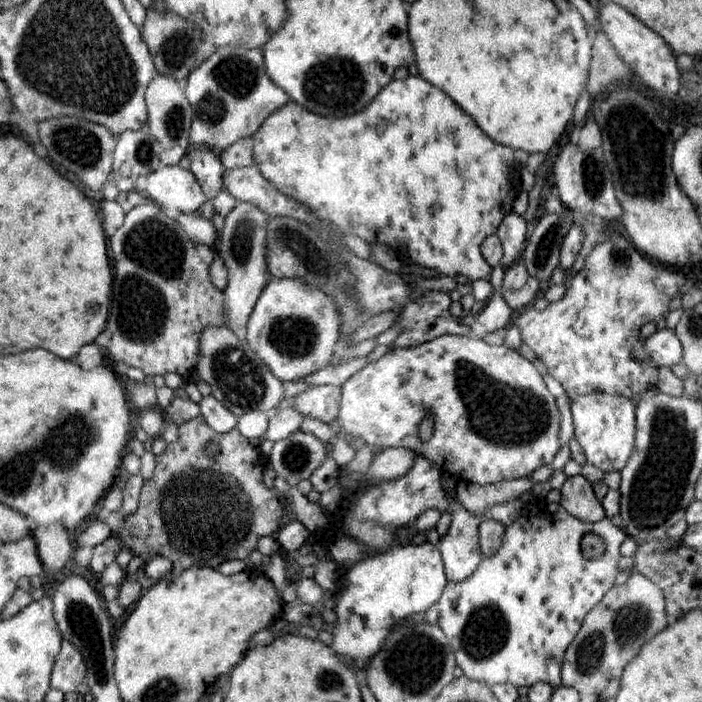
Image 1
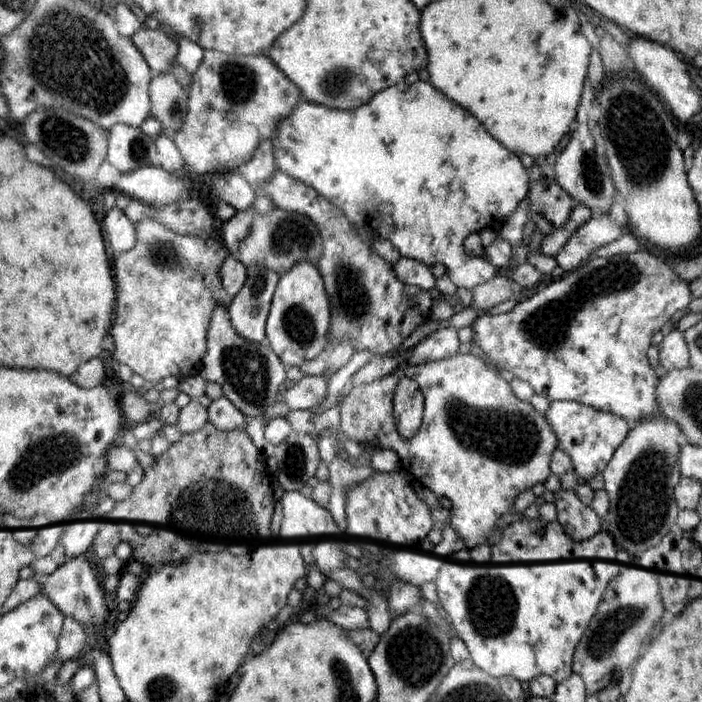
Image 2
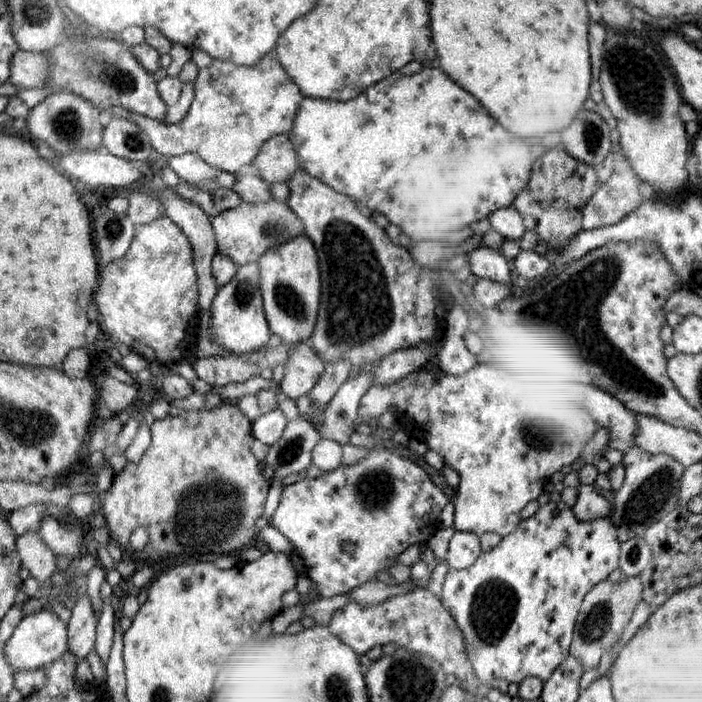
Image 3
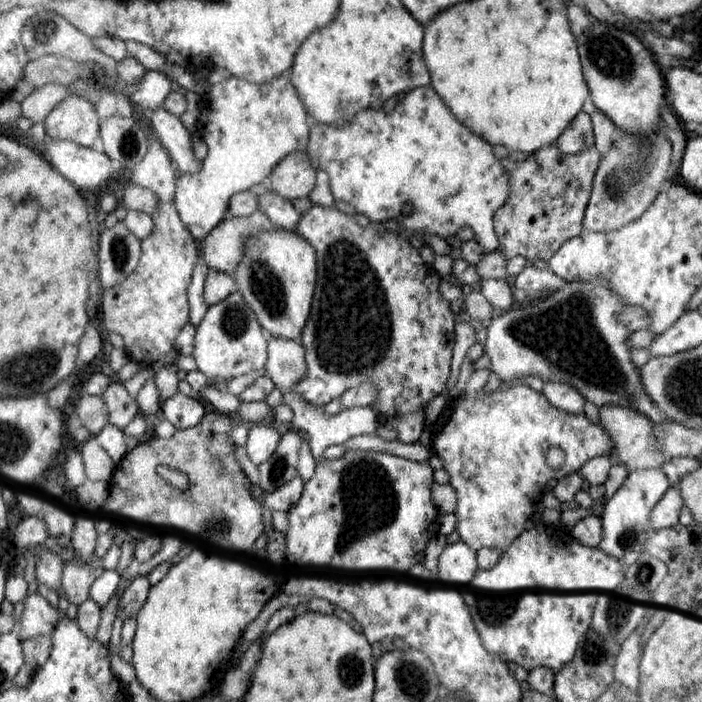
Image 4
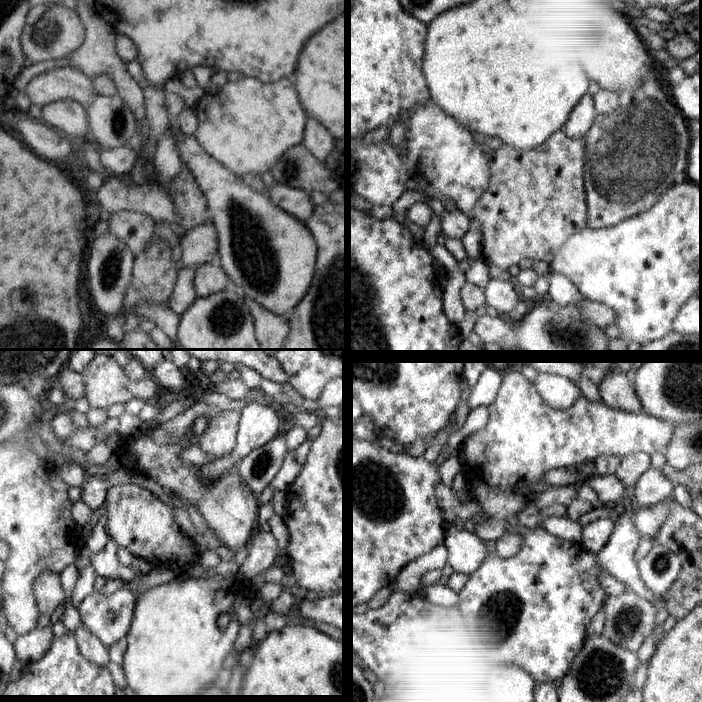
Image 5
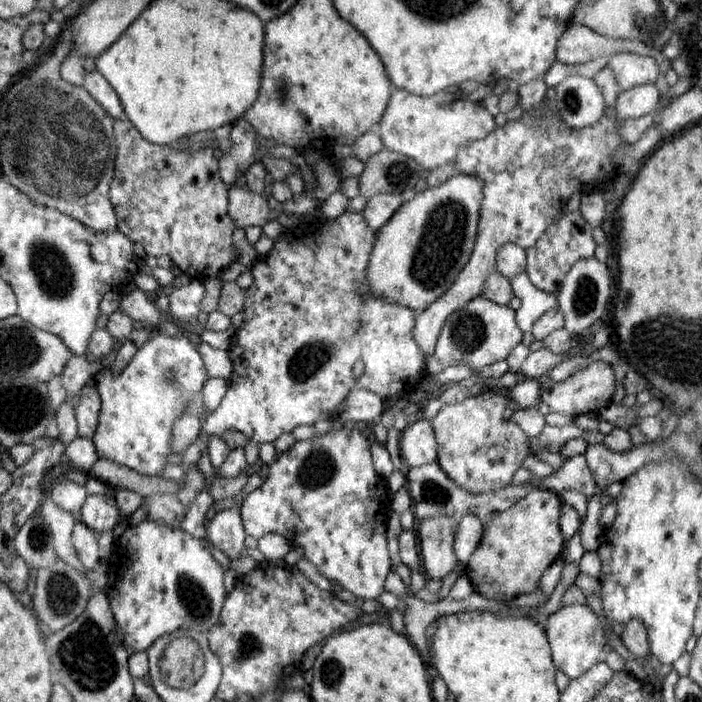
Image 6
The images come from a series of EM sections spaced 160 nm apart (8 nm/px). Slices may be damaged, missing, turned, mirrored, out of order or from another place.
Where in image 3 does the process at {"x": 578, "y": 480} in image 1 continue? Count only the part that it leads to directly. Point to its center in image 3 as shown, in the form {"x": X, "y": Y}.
{"x": 588, "y": 507}

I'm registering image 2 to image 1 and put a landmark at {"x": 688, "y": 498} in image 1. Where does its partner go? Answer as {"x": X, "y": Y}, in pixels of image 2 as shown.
{"x": 680, "y": 501}

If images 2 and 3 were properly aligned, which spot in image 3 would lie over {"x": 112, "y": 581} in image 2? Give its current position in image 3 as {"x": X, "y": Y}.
{"x": 114, "y": 589}

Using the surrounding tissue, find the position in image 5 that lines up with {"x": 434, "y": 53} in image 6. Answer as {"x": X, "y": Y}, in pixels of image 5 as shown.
{"x": 257, "y": 46}

